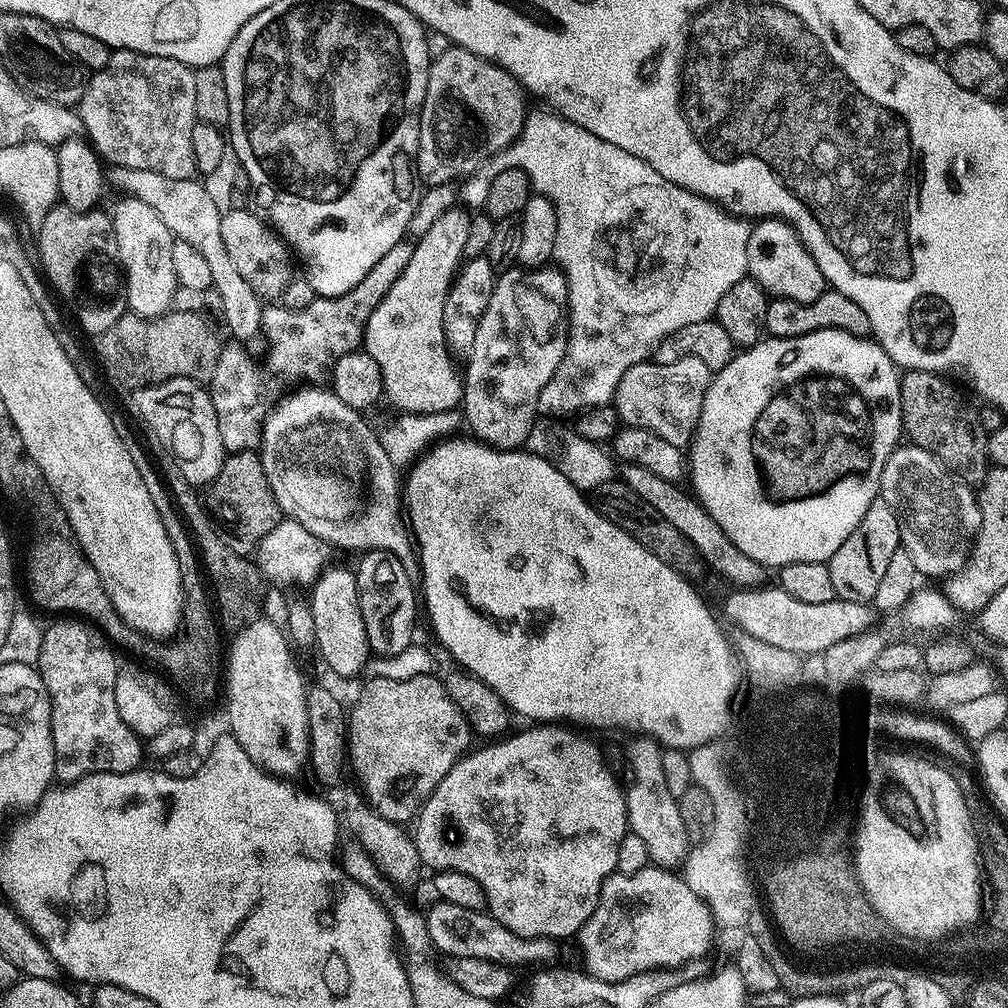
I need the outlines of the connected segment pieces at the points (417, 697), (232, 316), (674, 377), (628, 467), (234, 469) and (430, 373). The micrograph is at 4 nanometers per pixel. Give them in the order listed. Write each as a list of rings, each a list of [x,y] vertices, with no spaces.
[[[373,675],[364,684],[356,705],[351,705],[348,716],[348,759],[350,768],[360,779],[359,791],[372,809],[382,818],[397,822],[411,821],[420,805],[436,789],[436,783],[445,776],[456,761],[469,751],[468,743],[474,740],[471,726],[447,693],[439,675],[407,678],[395,681],[385,676]]]
[[[113,165],[106,172],[107,183],[124,192],[125,195],[146,203],[153,208],[166,228],[170,229],[175,239],[190,243],[202,254],[209,263],[212,285],[220,296],[220,304],[224,320],[232,332],[233,339],[246,342],[254,334],[259,333],[263,303],[254,290],[247,285],[246,280],[238,271],[238,266],[231,261],[226,251],[226,244],[221,234],[221,218],[223,214],[217,209],[213,199],[209,197],[204,184],[197,179],[169,178],[150,170],[134,170],[132,167]]]
[[[683,356],[673,364],[635,364],[626,370],[626,374],[622,374],[612,396],[612,404],[617,417],[627,427],[645,428],[658,434],[658,438],[666,438],[666,442],[683,449],[695,431],[709,383],[706,362],[693,356]]]
[[[624,464],[619,469],[618,476],[626,486],[630,486],[630,490],[634,490],[634,494],[638,494],[638,498],[642,498],[642,502],[658,510],[658,514],[662,514],[662,518],[666,518],[666,522],[672,523],[677,530],[682,530],[682,534],[686,534],[688,541],[696,547],[696,553],[705,565],[711,571],[713,568],[726,583],[733,584],[733,589],[751,590],[763,588],[769,583],[769,568],[762,562],[754,562],[754,558],[747,554],[742,554],[742,550],[738,550],[738,546],[734,546],[734,542],[726,538],[722,526],[718,526],[714,518],[710,518],[708,511],[700,505],[691,491],[683,492],[679,483],[662,478],[659,474],[654,474],[654,470],[646,470],[646,466],[637,464]]]
[[[234,452],[225,455],[222,470],[218,470],[218,478],[207,485],[206,507],[209,515],[223,533],[224,540],[230,548],[243,554],[255,553],[260,540],[282,519],[280,506],[275,500],[274,490],[266,478],[261,453]]]
[[[455,206],[418,237],[402,278],[378,304],[364,331],[363,351],[378,362],[384,378],[384,396],[401,413],[445,412],[461,407],[464,386],[446,342],[444,303],[465,259],[471,221],[467,207]]]

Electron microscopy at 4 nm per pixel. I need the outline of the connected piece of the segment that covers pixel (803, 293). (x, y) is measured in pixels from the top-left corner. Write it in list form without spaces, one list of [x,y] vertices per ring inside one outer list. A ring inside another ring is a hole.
[[[764,218],[755,225],[746,246],[748,276],[757,280],[764,291],[773,297],[790,298],[794,302],[809,304],[826,291],[826,281],[818,262],[814,262],[798,234],[786,221]]]

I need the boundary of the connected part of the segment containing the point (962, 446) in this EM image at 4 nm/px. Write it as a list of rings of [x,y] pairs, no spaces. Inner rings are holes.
[[[905,371],[900,377],[900,419],[903,431],[913,445],[925,448],[931,456],[935,456],[953,476],[964,481],[969,486],[980,486],[988,473],[988,432],[982,421],[976,417],[976,412],[947,384],[943,375],[934,372]]]

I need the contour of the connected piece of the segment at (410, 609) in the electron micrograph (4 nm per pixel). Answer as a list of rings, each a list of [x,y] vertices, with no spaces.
[[[387,550],[367,551],[356,566],[360,609],[366,622],[368,645],[381,657],[394,656],[413,643],[412,628],[416,620],[416,590],[402,562]]]

